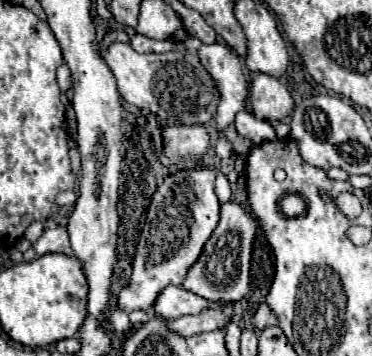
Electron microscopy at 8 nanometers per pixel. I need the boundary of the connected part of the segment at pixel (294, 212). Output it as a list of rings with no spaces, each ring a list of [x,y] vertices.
[[[285,194],[279,200],[279,206],[287,218],[297,218],[299,214],[305,214],[305,200],[299,194]]]

